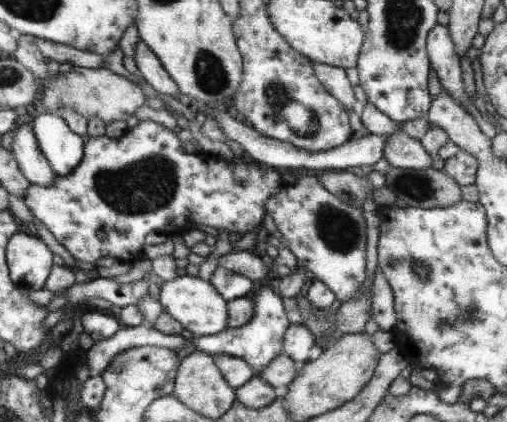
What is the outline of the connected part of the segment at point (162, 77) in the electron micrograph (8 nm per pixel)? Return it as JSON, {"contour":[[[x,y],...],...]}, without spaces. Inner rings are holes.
{"contour":[[[140,39],[134,46],[135,52],[133,59],[135,60],[136,68],[139,70],[140,76],[146,80],[156,92],[172,96],[176,100],[183,100],[176,83],[168,76],[168,73],[162,68],[160,61],[148,49]]]}

